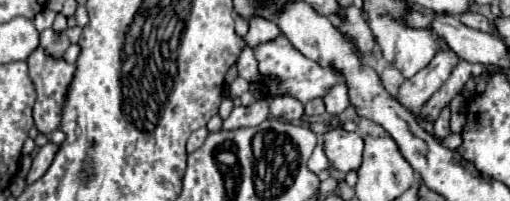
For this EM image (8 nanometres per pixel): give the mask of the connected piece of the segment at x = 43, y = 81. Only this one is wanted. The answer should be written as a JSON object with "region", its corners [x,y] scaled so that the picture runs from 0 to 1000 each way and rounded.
{"region":[[[73,234],[73,244],[57,274],[53,323],[57,323],[57,383],[65,393],[69,443],[73,443],[73,502],[69,502],[69,532],[65,532],[69,632],[76,642],[76,662],[84,662],[84,672],[96,682],[104,652],[112,652],[112,642],[120,632],[120,562],[124,562],[124,532],[127,532],[131,463],[135,463],[139,403],[143,403],[143,383],[147,383],[151,323],[147,323],[147,313],[131,313],[131,303],[120,294],[120,284],[96,274],[84,234]]]}

